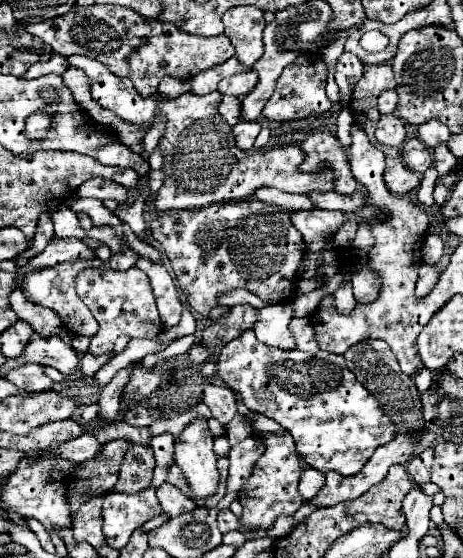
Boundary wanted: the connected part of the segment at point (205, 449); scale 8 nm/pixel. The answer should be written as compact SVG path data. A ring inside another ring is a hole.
M205 417L191 421L175 439L175 463L183 471L195 501L209 499L217 493L217 455L213 451L213 435L207 429Z

